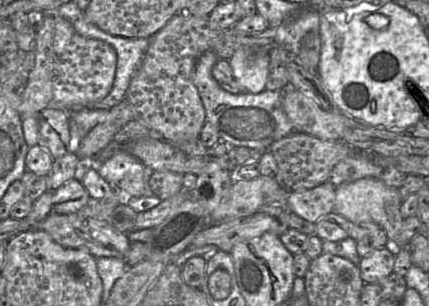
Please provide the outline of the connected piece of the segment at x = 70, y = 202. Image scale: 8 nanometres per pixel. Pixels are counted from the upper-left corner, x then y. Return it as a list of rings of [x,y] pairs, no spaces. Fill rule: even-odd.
[[[72,178],[53,191],[52,212],[56,214],[75,214],[84,207],[90,196],[81,181]]]

